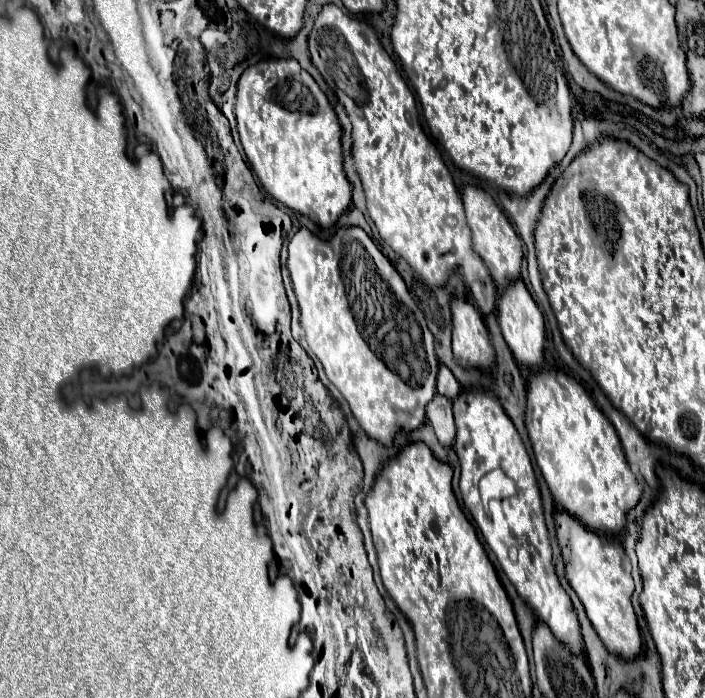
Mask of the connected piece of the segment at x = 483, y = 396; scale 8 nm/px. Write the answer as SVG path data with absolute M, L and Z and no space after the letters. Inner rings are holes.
M484 389L460 393L452 403L454 403L454 419L456 419L456 431L458 431L454 447L462 465L460 491L462 491L464 505L468 507L474 521L478 523L478 529L482 531L488 547L494 551L506 577L516 587L518 595L536 613L536 617L550 627L554 637L568 651L582 655L584 643L580 635L576 609L568 593L558 581L552 563L552 548L548 539L544 513L542 513L538 483L536 483L526 447L522 445L514 423L502 409L500 401L490 391L484 391ZM496 467L500 469L510 467L510 477L516 483L516 495L504 497L504 499L490 499L488 507L482 509L480 495L478 495L478 481L482 479L484 473Z

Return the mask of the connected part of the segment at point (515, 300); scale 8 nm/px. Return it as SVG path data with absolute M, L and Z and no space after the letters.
M516 281L502 291L502 295L498 299L498 323L500 323L502 335L504 335L508 347L518 363L528 365L528 367L536 367L542 363L544 337L546 337L544 317L522 281Z

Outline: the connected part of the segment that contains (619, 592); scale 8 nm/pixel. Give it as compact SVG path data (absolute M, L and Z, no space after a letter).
M566 511L556 515L556 537L562 549L562 557L566 563L566 577L580 597L588 619L596 627L602 643L610 653L622 659L634 659L642 649L642 635L636 623L634 607L630 603L634 585L628 579L626 571L614 571L604 555L602 541L596 533L582 527L576 519L572 519Z

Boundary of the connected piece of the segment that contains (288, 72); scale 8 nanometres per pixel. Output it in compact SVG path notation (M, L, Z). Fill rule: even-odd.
M278 59L278 61L260 61L252 67L248 67L242 75L240 75L240 81L238 81L238 93L236 93L236 121L238 121L238 135L240 135L240 143L242 143L242 149L248 157L248 163L252 167L252 171L256 173L256 177L260 179L262 187L274 197L278 199L280 203L284 203L286 207L306 215L308 219L312 219L316 225L320 227L332 227L338 217L350 207L350 199L352 199L352 183L350 179L346 177L344 173L344 167L342 167L342 145L340 145L340 137L342 137L342 127L340 127L340 121L332 109L332 105L328 103L328 97L324 95L324 91L318 87L318 83L312 79L312 75L308 71L304 71L300 67L298 61L294 59ZM280 65L298 65L298 69L284 69Z

